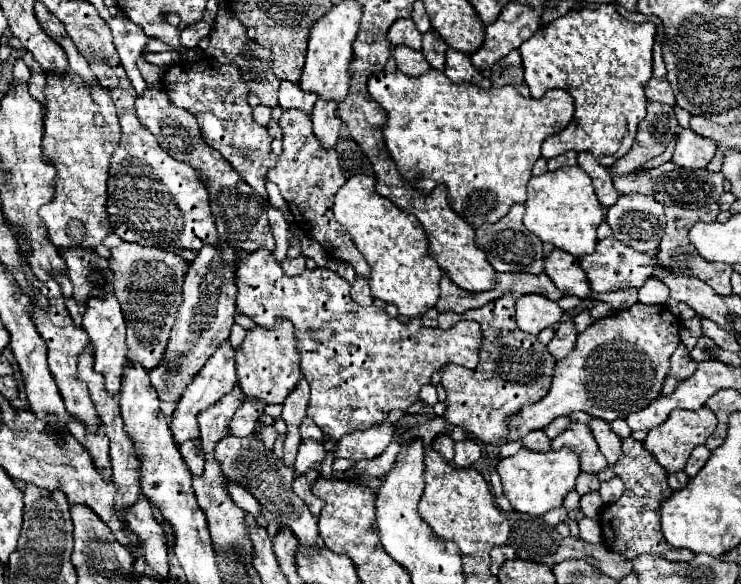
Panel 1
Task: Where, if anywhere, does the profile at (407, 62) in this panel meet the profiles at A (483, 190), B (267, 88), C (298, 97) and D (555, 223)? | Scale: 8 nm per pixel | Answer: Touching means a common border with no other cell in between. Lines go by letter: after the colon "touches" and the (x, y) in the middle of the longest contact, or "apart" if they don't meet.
A: touches (412, 75)
B: apart
C: apart
D: apart

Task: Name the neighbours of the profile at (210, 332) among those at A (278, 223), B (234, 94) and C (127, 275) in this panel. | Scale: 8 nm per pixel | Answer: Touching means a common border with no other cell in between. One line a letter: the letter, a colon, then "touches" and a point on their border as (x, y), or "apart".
A: touches (270, 229)
B: touches (213, 147)
C: touches (174, 319)

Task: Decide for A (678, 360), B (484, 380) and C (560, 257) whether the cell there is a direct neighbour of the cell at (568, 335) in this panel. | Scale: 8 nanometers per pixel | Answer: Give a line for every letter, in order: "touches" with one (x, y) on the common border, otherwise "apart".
A: apart
B: touches (550, 353)
C: apart

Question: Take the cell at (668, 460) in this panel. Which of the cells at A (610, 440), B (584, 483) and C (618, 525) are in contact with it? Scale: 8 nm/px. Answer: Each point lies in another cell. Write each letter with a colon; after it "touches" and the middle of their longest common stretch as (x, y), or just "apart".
A: apart
B: apart
C: touches (655, 458)

